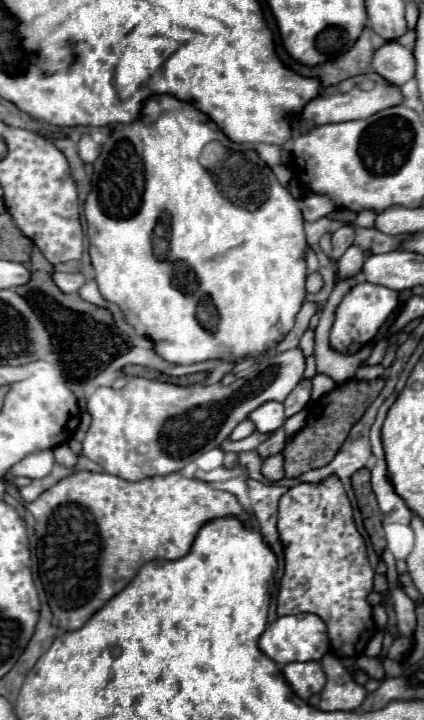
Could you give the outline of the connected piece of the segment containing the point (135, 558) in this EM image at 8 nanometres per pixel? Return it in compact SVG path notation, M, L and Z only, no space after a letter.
M75 472L59 480L51 490L45 490L33 504L27 506L37 520L37 558L39 576L51 598L51 612L55 614L53 626L61 630L79 630L95 612L99 612L115 594L119 594L137 576L141 562L153 558L177 560L183 558L201 530L203 524L215 518L239 518L249 522L251 516L237 500L237 496L217 490L203 480L185 478L181 472L167 476L153 476L139 482L127 482L107 472Z

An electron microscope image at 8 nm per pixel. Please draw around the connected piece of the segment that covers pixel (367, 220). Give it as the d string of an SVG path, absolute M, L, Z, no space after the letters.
M363 210L357 214L355 226L358 227L373 227L377 214L372 210Z

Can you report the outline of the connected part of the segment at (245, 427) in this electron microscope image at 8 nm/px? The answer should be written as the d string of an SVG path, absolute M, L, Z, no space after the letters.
M243 420L243 422L241 422L241 424L231 432L229 440L233 440L233 442L235 442L235 440L243 440L243 438L245 438L245 436L249 436L253 430L255 430L253 422L251 422L251 420Z

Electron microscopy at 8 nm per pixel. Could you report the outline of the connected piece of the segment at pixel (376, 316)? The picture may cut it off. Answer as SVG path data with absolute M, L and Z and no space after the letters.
M359 282L339 304L335 324L331 328L331 348L341 354L355 354L359 352L381 328L381 324L389 318L389 314L397 308L397 292L385 286L375 286L369 282Z

